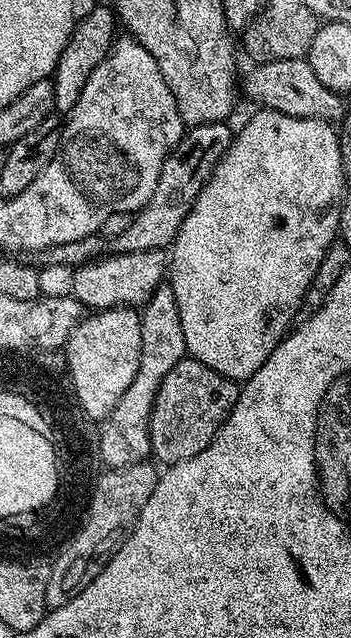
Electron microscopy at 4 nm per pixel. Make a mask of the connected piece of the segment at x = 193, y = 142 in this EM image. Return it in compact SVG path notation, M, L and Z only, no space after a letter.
M226 122L197 125L184 134L183 140L168 155L165 165L161 165L161 177L157 177L157 189L153 189L153 197L149 197L147 204L132 214L129 229L125 229L121 237L106 239L103 234L96 233L81 241L65 241L65 245L53 245L42 252L42 262L76 268L112 253L124 255L127 252L162 251L170 248L189 209L193 209L201 189L229 149L233 131L227 126Z

